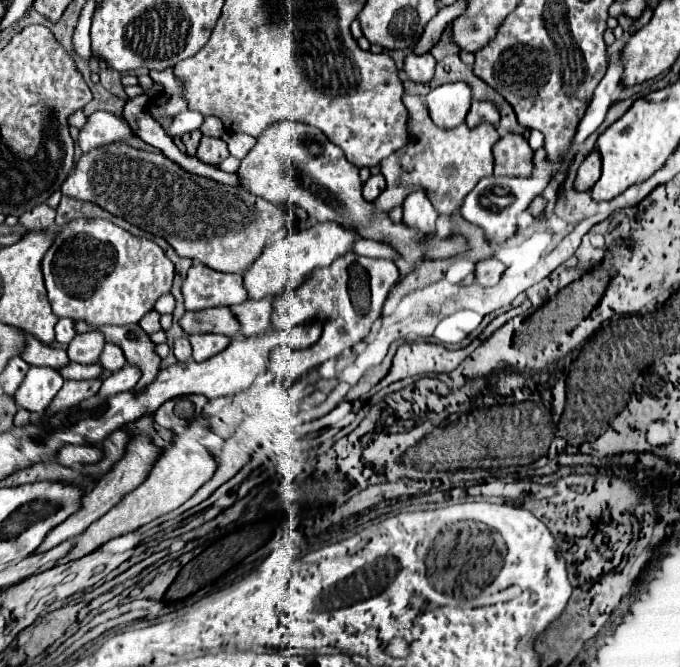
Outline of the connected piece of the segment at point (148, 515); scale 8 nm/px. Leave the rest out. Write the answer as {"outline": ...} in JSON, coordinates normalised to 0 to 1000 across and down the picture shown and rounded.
{"outline":[[[303,624],[288,627],[274,645],[256,651],[256,666],[250,666],[241,675],[238,687],[232,687],[226,705],[215,714],[215,723],[209,723],[209,729],[203,729],[203,735],[194,735],[191,741],[185,741],[185,747],[179,747],[179,753],[174,753],[174,759],[168,759],[168,765],[159,765],[156,774],[138,780],[118,804],[112,804],[109,819],[103,822],[103,831],[97,831],[97,837],[88,837],[85,843],[79,843],[79,849],[97,846],[103,840],[115,840],[126,831],[135,831],[153,813],[159,813],[171,804],[179,804],[185,798],[197,798],[206,789],[218,786],[221,780],[241,774],[241,771],[259,765],[265,756],[271,756],[300,723],[306,723],[312,717],[312,711],[318,705],[315,687],[291,663],[300,651],[306,651]]]}

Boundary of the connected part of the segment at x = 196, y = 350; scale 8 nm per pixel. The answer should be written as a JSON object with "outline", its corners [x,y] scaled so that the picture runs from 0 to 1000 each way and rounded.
{"outline":[[[285,501],[285,504],[276,504],[276,510],[282,516],[282,537],[288,543],[297,543],[309,534],[324,531],[338,516],[338,507],[326,501]]]}

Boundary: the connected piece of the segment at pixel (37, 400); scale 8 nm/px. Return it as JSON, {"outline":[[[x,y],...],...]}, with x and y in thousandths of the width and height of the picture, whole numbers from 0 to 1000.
{"outline":[[[44,552],[18,597],[26,612],[59,624],[74,609],[91,576],[94,567],[79,552]]]}

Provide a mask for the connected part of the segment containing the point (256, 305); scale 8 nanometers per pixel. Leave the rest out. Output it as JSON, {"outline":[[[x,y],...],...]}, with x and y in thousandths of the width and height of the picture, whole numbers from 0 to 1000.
{"outline":[[[403,444],[385,447],[379,453],[356,453],[338,465],[344,465],[344,474],[350,477],[353,486],[353,501],[356,504],[374,504],[385,501],[397,489],[397,468],[400,468]]]}

